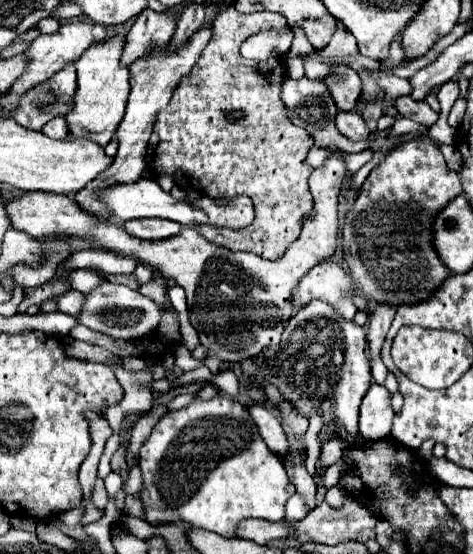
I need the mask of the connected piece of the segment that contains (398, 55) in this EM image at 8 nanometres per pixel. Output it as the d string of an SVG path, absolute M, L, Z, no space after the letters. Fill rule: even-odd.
M401 38L395 40L395 44L391 44L391 50L389 50L389 58L383 62L385 66L395 66L395 64L401 64L405 62L405 52L401 48Z

